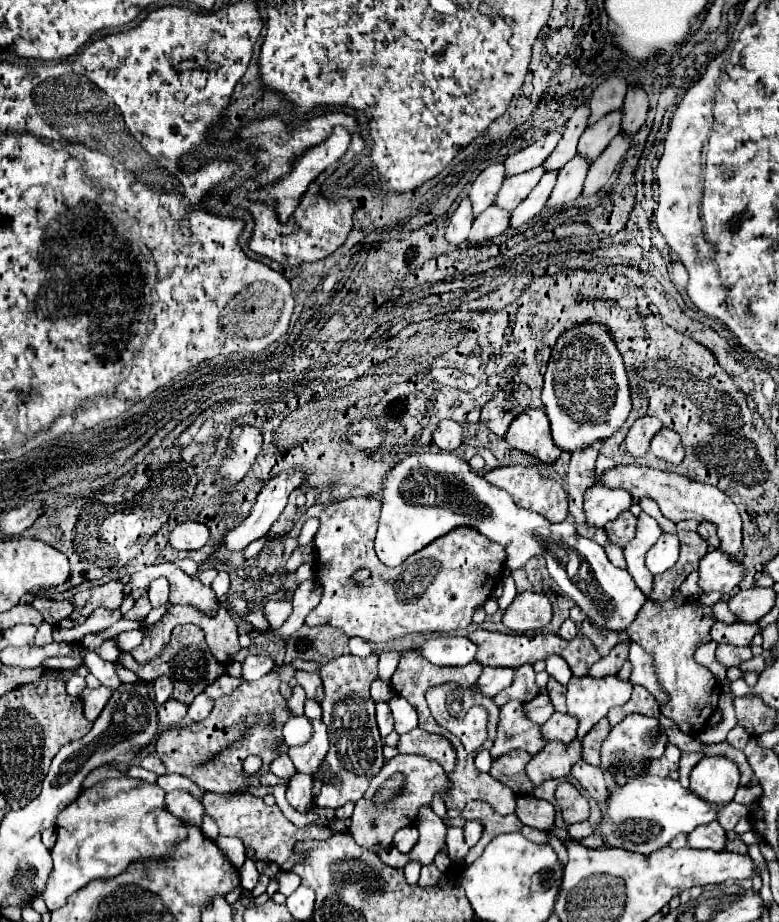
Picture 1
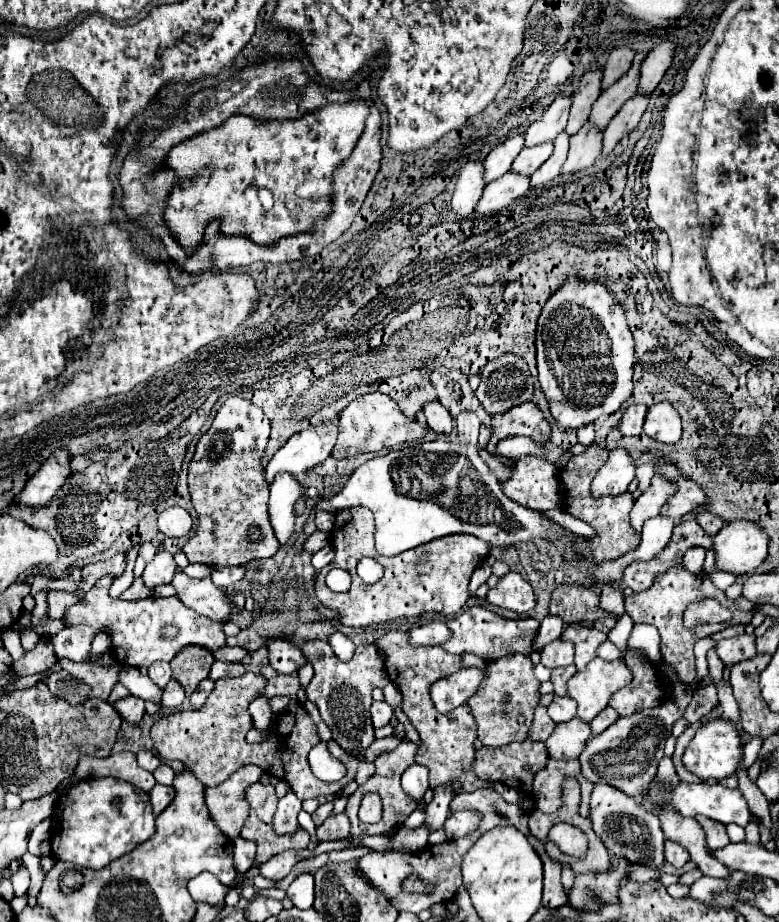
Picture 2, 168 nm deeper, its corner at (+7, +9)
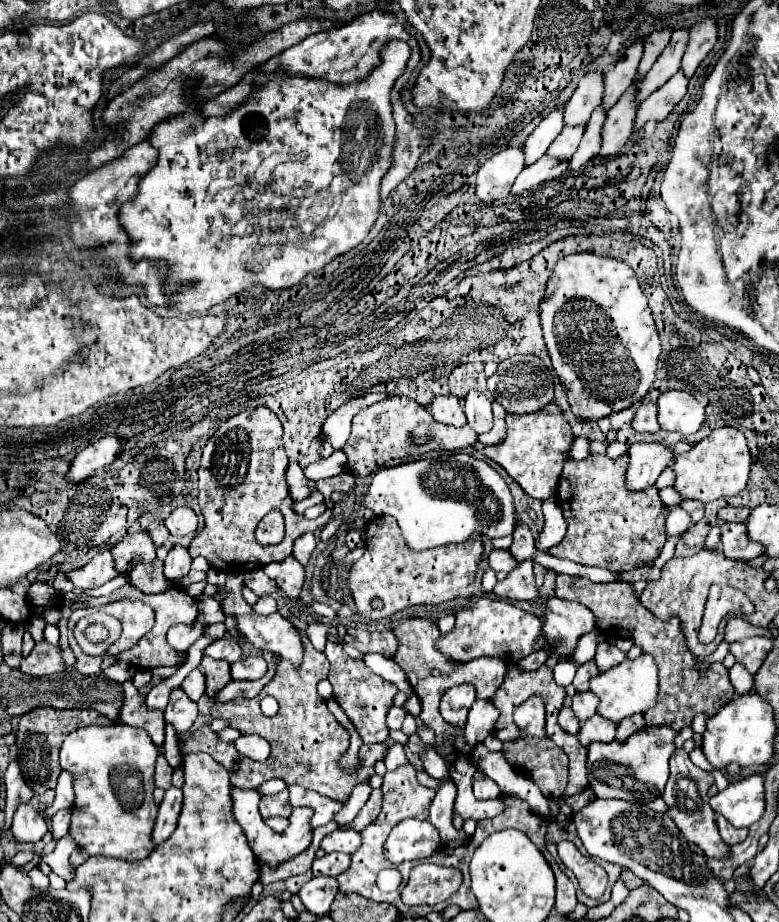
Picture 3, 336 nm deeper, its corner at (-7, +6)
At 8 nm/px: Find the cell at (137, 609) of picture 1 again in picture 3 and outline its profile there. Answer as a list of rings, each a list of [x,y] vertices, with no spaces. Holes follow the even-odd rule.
[[[154,558],[152,562],[140,562],[136,568],[130,572],[132,586],[136,586],[142,592],[162,592],[170,584],[162,574],[162,560]]]

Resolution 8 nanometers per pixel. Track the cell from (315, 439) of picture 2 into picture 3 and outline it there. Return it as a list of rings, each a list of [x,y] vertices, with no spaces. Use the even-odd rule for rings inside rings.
[[[368,392],[368,394],[362,394],[362,396],[358,396],[358,398],[348,400],[346,404],[342,404],[338,410],[334,410],[334,412],[326,418],[326,422],[324,422],[324,426],[322,426],[322,432],[326,434],[326,440],[330,440],[332,446],[334,446],[336,450],[340,450],[340,448],[346,444],[346,438],[348,438],[348,434],[350,434],[352,416],[354,416],[358,410],[362,410],[362,408],[366,408],[366,406],[372,406],[374,402],[380,402],[380,400],[384,400],[384,398],[388,398],[388,396],[390,396],[388,392],[380,392],[380,394]]]

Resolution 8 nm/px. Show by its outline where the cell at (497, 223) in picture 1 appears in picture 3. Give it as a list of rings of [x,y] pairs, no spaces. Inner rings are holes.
[[[544,154],[538,162],[534,162],[532,166],[522,170],[522,174],[516,178],[516,182],[512,186],[512,194],[522,194],[524,190],[530,190],[542,182],[558,178],[566,170],[568,162],[570,162],[570,158],[556,158],[556,156]]]

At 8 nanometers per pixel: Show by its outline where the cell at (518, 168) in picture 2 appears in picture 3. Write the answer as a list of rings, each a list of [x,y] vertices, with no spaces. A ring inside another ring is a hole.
[[[578,124],[578,126],[564,126],[564,130],[560,132],[560,136],[552,142],[548,154],[560,156],[560,158],[568,158],[574,154],[574,150],[578,148],[582,134],[586,130],[586,124]]]

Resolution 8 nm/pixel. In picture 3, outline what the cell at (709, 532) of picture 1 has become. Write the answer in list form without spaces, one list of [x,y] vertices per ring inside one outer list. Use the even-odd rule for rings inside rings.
[[[724,506],[718,512],[718,518],[722,522],[746,522],[746,518],[750,516],[750,508],[734,508],[734,506]]]

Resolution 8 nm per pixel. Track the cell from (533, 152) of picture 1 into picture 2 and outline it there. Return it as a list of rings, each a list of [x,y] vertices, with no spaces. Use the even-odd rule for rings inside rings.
[[[564,95],[556,97],[552,105],[544,111],[544,115],[526,129],[524,147],[536,147],[536,145],[554,141],[556,135],[566,127],[568,109],[570,109],[570,97],[564,97]]]

